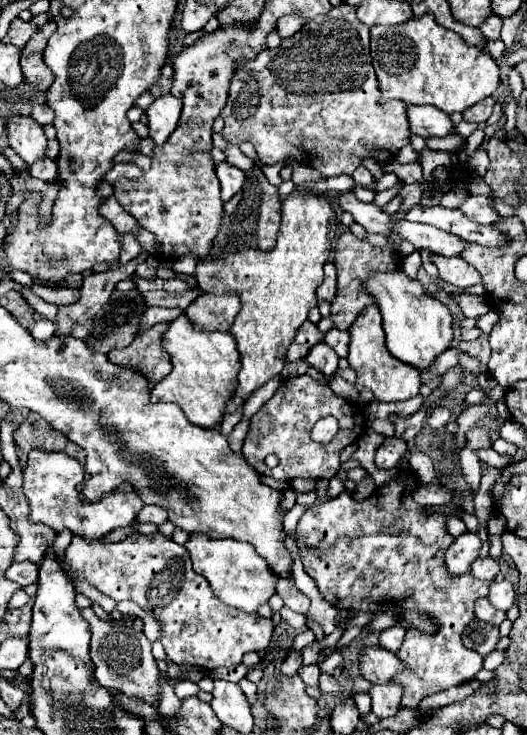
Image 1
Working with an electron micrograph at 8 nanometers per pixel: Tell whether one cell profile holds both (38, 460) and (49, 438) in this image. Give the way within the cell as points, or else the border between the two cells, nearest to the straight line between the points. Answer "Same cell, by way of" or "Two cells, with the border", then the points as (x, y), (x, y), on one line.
Two cells, with the border (25, 456), (28, 456), (35, 448), (46, 451), (61, 451), (75, 457), (84, 465)

